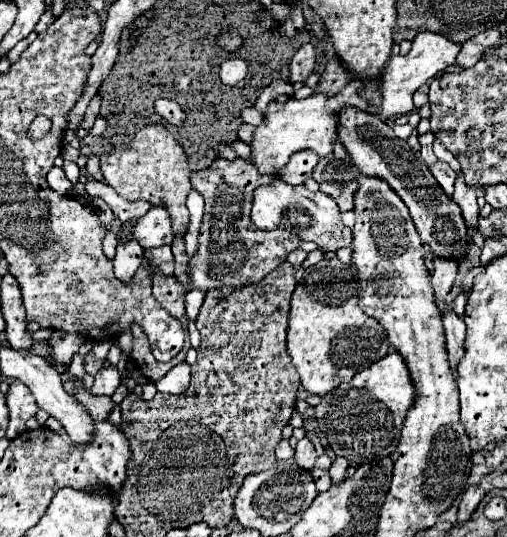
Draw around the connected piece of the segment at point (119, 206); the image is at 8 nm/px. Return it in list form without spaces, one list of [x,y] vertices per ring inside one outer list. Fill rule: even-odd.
[[[91,181],[93,183],[93,197],[101,197],[103,201],[107,201],[114,214],[121,219],[121,221],[127,221],[127,219],[137,219],[137,217],[143,217],[153,205],[149,201],[128,201],[121,199],[111,187],[107,187],[105,183],[101,181]]]

